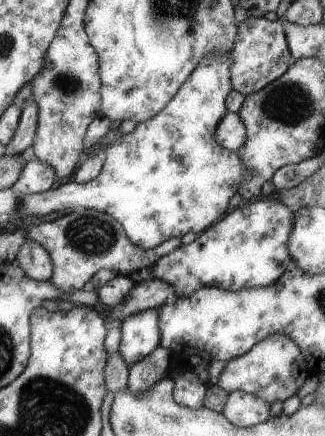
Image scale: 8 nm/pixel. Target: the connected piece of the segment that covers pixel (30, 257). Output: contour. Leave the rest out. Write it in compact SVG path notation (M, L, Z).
M26 240L18 250L16 263L23 268L27 276L45 282L54 273L54 263L47 248L39 243Z

